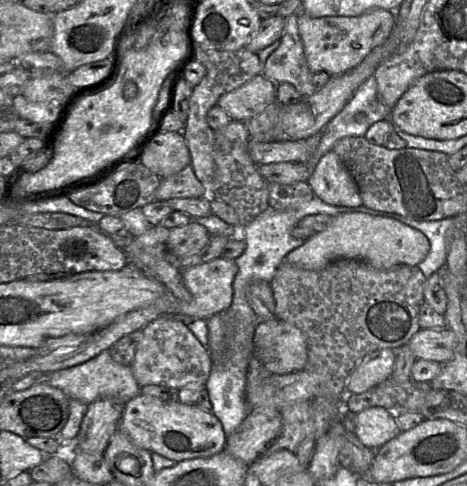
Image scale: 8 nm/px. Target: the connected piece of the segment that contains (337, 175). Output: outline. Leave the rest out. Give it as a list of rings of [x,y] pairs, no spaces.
[[[332,151],[321,157],[307,183],[314,196],[330,205],[359,207],[363,204],[353,176],[339,156]]]

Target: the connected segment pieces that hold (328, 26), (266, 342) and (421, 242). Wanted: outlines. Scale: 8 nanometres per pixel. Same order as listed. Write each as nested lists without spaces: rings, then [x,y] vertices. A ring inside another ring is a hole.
[[[376,8],[360,16],[325,16],[313,18],[302,10],[298,13],[298,33],[308,67],[313,72],[324,71],[337,76],[358,66],[372,48],[384,43],[395,26],[393,11]]]
[[[277,317],[260,319],[254,335],[255,355],[275,374],[302,370],[308,359],[307,340],[297,327]]]
[[[366,213],[334,216],[331,225],[289,252],[284,261],[306,270],[320,270],[338,258],[359,259],[376,269],[395,265],[417,266],[429,251],[429,240],[420,231],[397,220]]]

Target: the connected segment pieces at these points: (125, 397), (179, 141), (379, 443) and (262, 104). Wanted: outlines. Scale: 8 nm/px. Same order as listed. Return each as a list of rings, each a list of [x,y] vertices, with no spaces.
[[[105,350],[82,364],[51,372],[45,383],[61,389],[70,400],[78,399],[87,404],[97,399],[108,399],[124,406],[141,393],[131,366],[115,362],[110,350]]]
[[[161,131],[146,148],[142,164],[164,179],[191,165],[190,151],[180,132]]]
[[[373,406],[356,414],[354,434],[371,450],[376,451],[400,432],[394,411]]]
[[[261,73],[220,97],[217,105],[226,111],[233,121],[244,122],[261,114],[275,101],[275,85]]]

